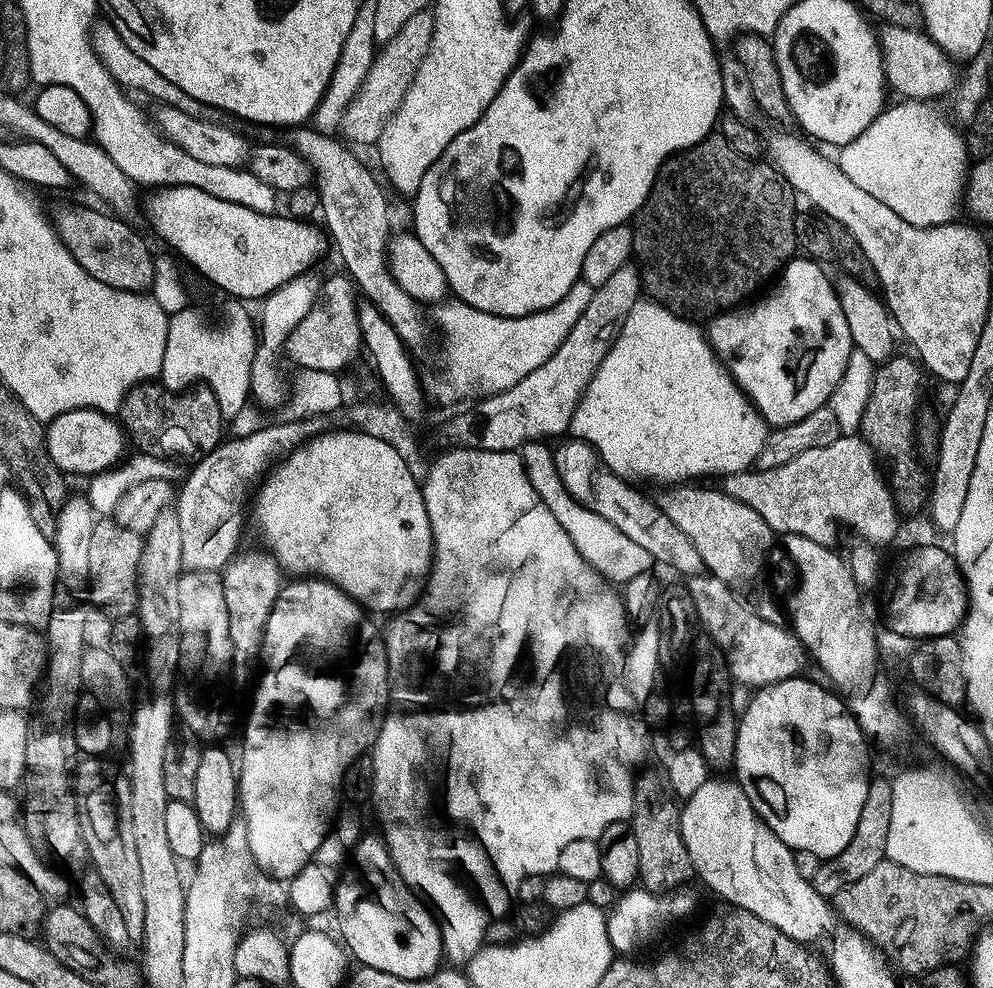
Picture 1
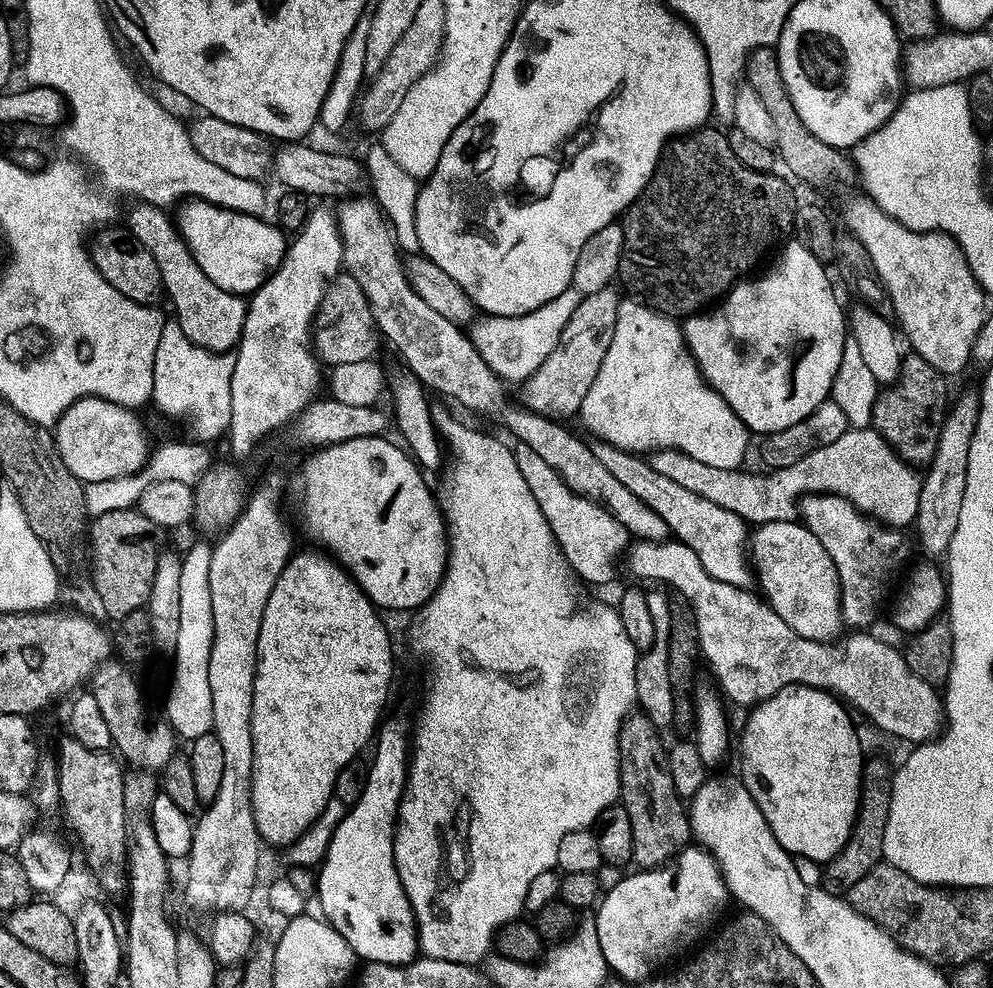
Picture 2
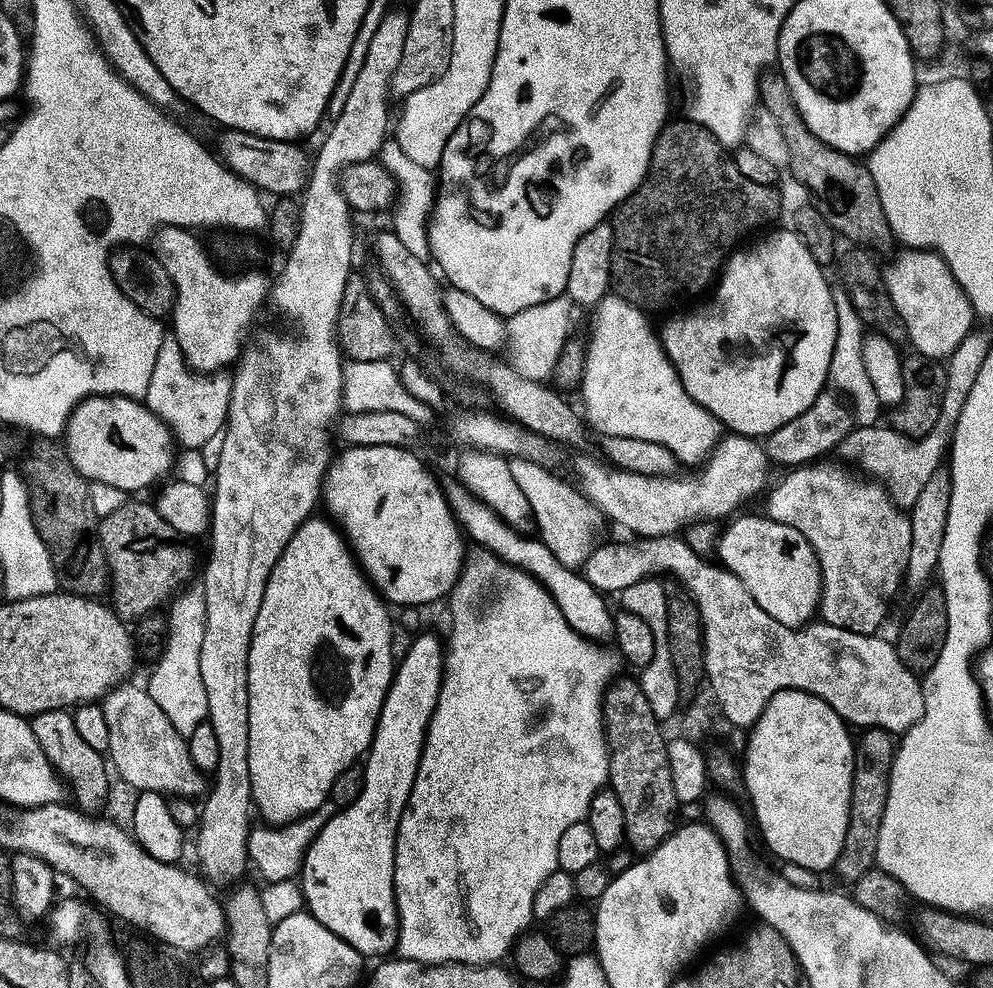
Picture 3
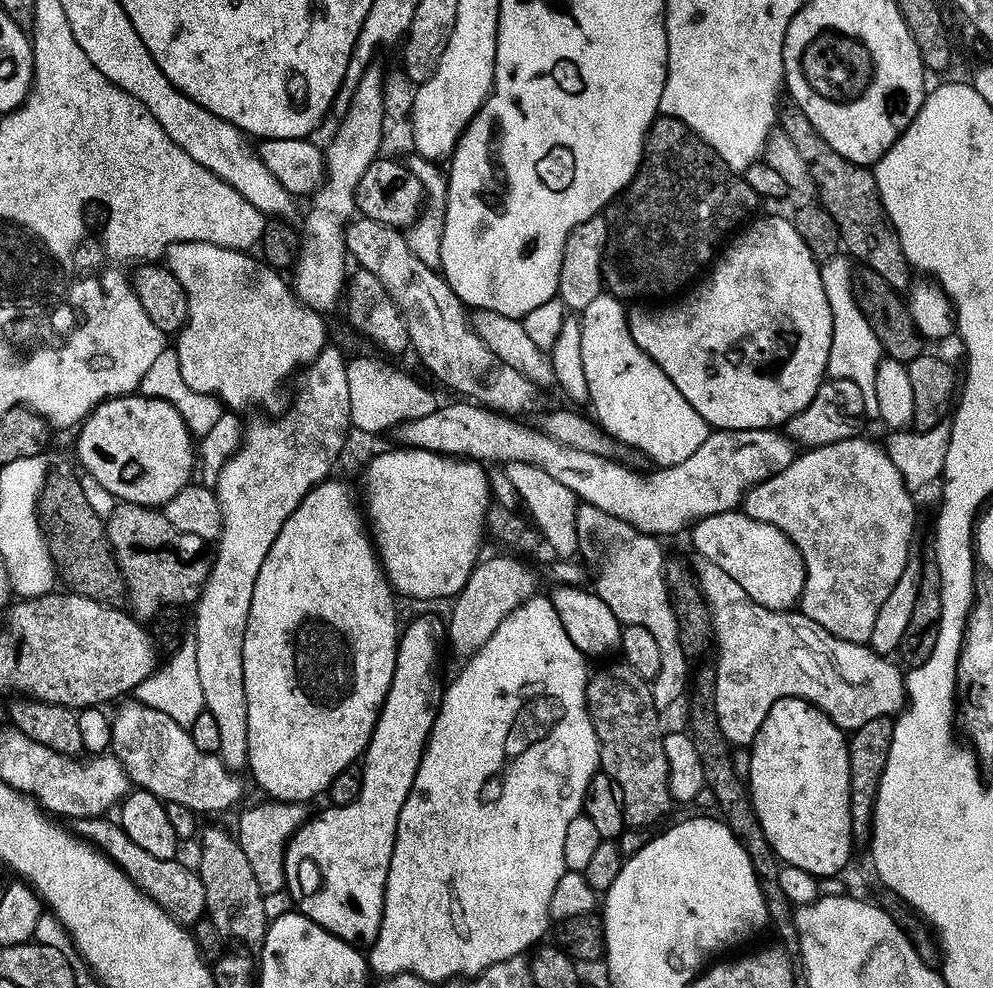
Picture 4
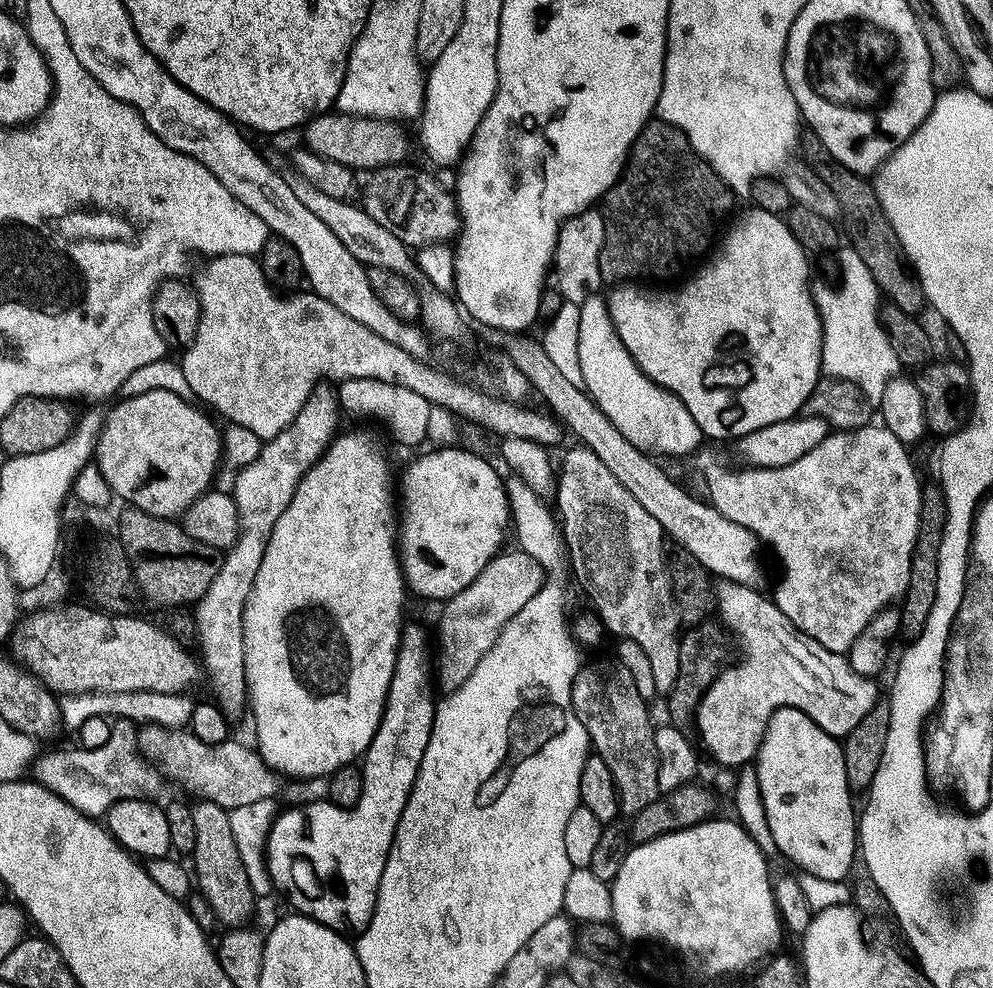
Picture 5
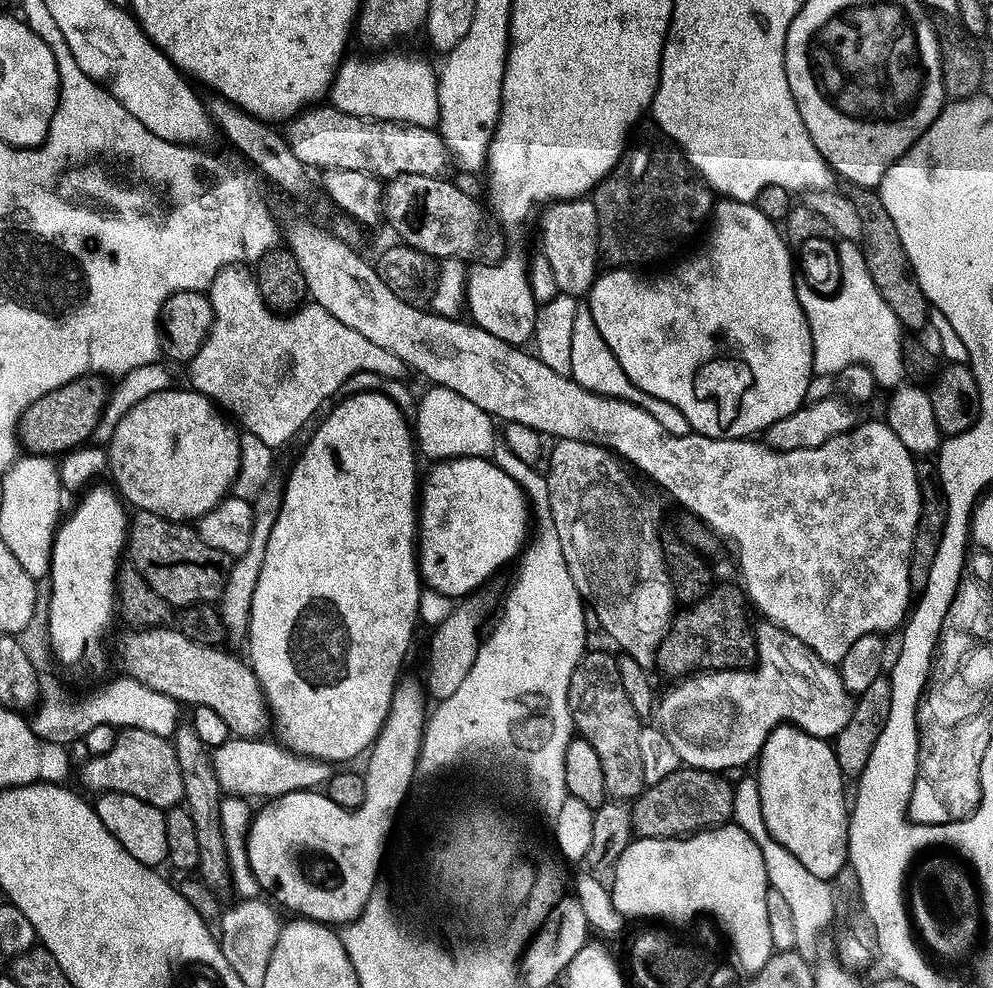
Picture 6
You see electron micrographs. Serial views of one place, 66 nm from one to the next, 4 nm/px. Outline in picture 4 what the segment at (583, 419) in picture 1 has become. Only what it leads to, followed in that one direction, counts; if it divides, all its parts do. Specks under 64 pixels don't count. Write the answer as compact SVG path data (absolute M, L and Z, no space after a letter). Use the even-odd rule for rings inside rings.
M601 294L582 312L582 367L591 388L595 423L621 445L629 444L657 460L657 465L677 464L702 446L710 429L698 410L678 394L678 386L638 346L624 308L615 296Z

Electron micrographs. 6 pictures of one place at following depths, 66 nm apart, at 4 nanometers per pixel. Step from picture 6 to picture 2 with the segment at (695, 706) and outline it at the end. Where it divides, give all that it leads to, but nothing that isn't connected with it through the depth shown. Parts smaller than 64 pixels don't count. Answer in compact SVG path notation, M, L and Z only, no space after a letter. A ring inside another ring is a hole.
M675 538L661 542L637 539L627 556L628 568L638 579L668 583L673 593L687 600L698 622L703 659L708 659L719 691L731 703L755 706L788 684L808 684L856 707L892 736L928 742L941 735L946 724L941 693L910 670L899 647L891 648L876 636L864 636L868 634L845 635L841 648L836 642L802 638L759 595L751 596L751 591L712 578L699 564L698 555Z

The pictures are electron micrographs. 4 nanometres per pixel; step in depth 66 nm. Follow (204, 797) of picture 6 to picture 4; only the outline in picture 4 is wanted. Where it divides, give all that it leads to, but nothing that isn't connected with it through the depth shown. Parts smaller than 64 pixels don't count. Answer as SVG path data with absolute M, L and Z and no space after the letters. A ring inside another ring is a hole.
M212 824L209 828L201 827L199 829L199 840L200 864L198 863L198 871L204 887L204 906L207 918L212 920L225 941L237 940L240 944L253 944L253 946L263 944L264 935L270 923L263 906L264 893L259 889L258 881L254 878L254 871L250 868L249 859L242 852L242 846L239 845L237 837L231 831L228 833L226 829Z

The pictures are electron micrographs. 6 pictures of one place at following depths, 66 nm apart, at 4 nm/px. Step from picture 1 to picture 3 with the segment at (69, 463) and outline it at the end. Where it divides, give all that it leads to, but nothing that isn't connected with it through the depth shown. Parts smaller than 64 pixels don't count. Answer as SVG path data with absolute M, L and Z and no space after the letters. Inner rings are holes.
M87 396L68 415L62 439L62 447L80 476L88 482L106 482L125 494L140 494L155 480L163 481L174 468L171 428L147 404L131 396Z

